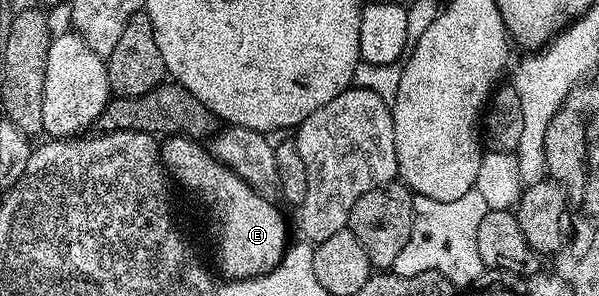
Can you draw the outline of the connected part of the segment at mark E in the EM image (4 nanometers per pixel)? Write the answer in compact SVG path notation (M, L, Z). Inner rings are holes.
M168 136L161 144L161 159L172 181L178 187L180 184L193 199L199 200L200 206L207 211L211 228L215 231L215 260L224 272L224 277L227 280L244 280L273 270L289 247L287 224L283 221L278 206L271 204L275 202L252 189L238 174L216 159L204 145L202 148L199 144L202 143L198 139L189 136Z

